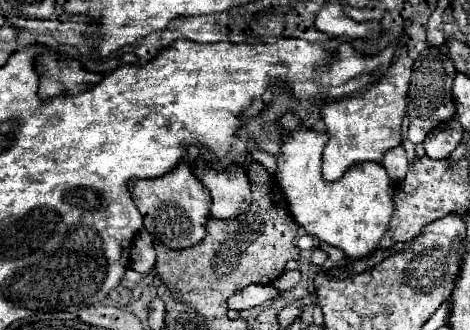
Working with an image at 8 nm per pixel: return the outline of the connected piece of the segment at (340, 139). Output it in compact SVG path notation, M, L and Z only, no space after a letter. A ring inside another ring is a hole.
M402 52L394 58L392 68L384 76L380 76L376 82L370 84L370 88L358 96L352 96L352 100L334 100L322 106L320 116L326 124L326 132L330 140L324 146L322 154L322 178L328 182L338 180L350 166L362 164L362 162L382 162L382 156L386 150L400 146L402 142L402 118L406 112L406 94L408 94L408 82L412 74L414 60Z

